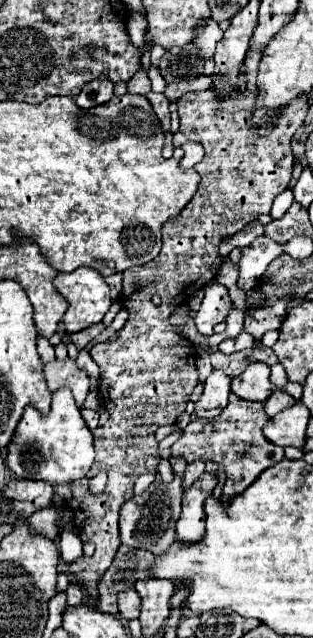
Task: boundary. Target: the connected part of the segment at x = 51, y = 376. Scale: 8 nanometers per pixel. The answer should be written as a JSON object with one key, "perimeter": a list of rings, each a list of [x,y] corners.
{"perimeter":[[[55,359],[45,363],[45,377],[51,391],[67,385],[73,391],[75,401],[83,405],[89,393],[89,375],[83,369],[79,369],[73,359],[63,359],[63,361]]]}

